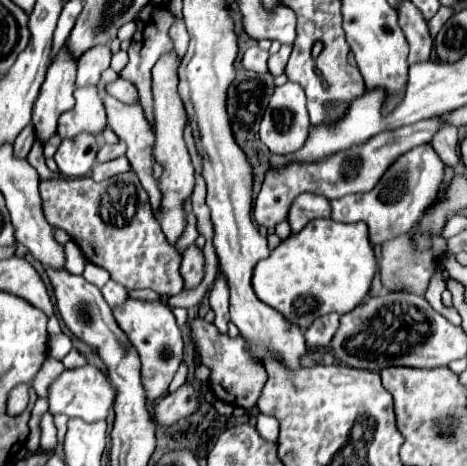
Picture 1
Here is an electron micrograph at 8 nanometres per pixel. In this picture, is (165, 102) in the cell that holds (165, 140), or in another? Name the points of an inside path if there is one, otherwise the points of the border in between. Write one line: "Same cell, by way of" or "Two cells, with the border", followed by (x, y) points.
Same cell, by way of (169, 121)

